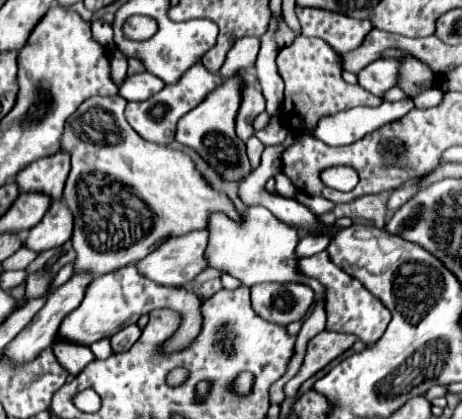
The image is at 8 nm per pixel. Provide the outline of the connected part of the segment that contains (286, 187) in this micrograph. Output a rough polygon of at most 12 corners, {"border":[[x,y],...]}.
{"border":[[277,174],[275,190],[281,196],[293,198],[297,188],[285,178],[285,174]]}

